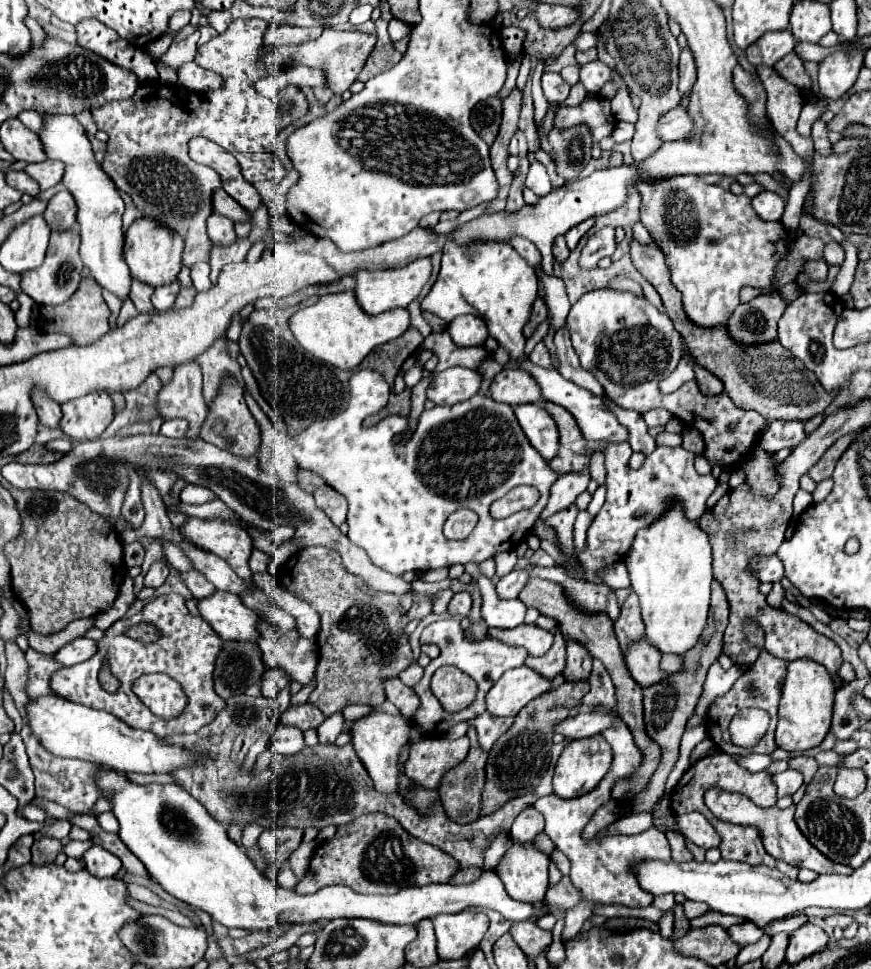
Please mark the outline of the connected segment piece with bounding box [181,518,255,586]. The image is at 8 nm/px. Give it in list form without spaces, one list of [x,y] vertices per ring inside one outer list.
[[[189,518],[181,530],[189,542],[223,558],[233,568],[233,572],[245,580],[247,586],[255,586],[253,572],[247,564],[253,550],[253,540],[247,530],[239,528],[237,524],[225,524],[217,520],[209,522],[199,518]]]

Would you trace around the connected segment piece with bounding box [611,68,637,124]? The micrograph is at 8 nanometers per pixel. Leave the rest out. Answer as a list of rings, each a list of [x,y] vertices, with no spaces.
[[[611,68],[611,82],[617,84],[617,94],[611,98],[611,106],[613,106],[613,114],[617,120],[625,120],[625,122],[637,122],[637,112],[631,106],[631,96],[629,96],[629,88],[625,86],[625,82],[621,80],[621,76]]]

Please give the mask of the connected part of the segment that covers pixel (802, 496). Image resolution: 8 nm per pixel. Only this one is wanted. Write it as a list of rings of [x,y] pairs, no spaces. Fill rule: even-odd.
[[[799,490],[797,494],[795,494],[795,500],[793,500],[793,516],[797,518],[797,516],[801,516],[801,512],[803,510],[807,510],[809,506],[813,504],[813,498],[811,498],[811,494],[809,492],[805,492],[805,490]]]

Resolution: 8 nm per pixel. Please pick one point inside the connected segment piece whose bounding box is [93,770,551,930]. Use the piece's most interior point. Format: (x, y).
(186, 850)

